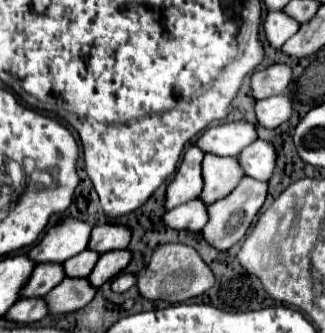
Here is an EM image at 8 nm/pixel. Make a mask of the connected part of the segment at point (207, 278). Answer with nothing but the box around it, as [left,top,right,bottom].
[138,243,214,303]

